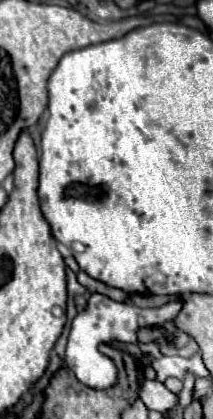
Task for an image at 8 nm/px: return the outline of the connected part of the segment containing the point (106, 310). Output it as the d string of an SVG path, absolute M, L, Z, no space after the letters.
M92 293L84 311L80 311L74 321L72 321L72 329L68 335L68 347L65 351L65 363L74 373L79 381L88 387L94 389L108 389L116 383L118 372L110 358L99 352L98 345L104 341L124 341L124 343L136 343L136 333L142 327L164 327L168 325L178 311L182 309L184 303L184 295L180 295L180 301L170 301L162 307L154 307L154 309L140 309L132 303L118 303L106 295L100 293Z

